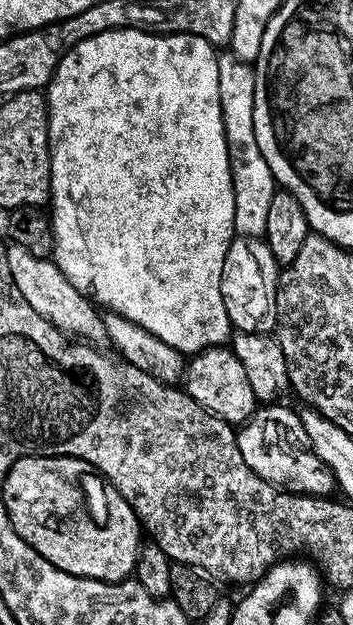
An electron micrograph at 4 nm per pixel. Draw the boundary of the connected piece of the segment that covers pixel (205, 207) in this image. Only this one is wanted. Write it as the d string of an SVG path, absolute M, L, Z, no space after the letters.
M109 30L100 32L96 36L88 36L88 40L80 40L62 55L58 67L50 75L50 81L45 87L46 111L48 112L48 128L50 129L50 200L48 213L50 222L54 226L54 253L52 260L68 276L68 284L86 295L91 302L97 304L103 311L119 314L152 332L164 344L176 348L184 356L193 356L202 353L203 350L212 350L216 346L226 346L232 338L232 327L228 312L225 311L223 297L220 294L220 276L223 269L224 256L228 253L229 244L236 237L233 224L233 182L232 172L229 166L228 144L225 140L224 120L221 118L221 104L219 95L219 77L217 75L217 60L219 51L208 40L191 34L150 34L147 30Z

